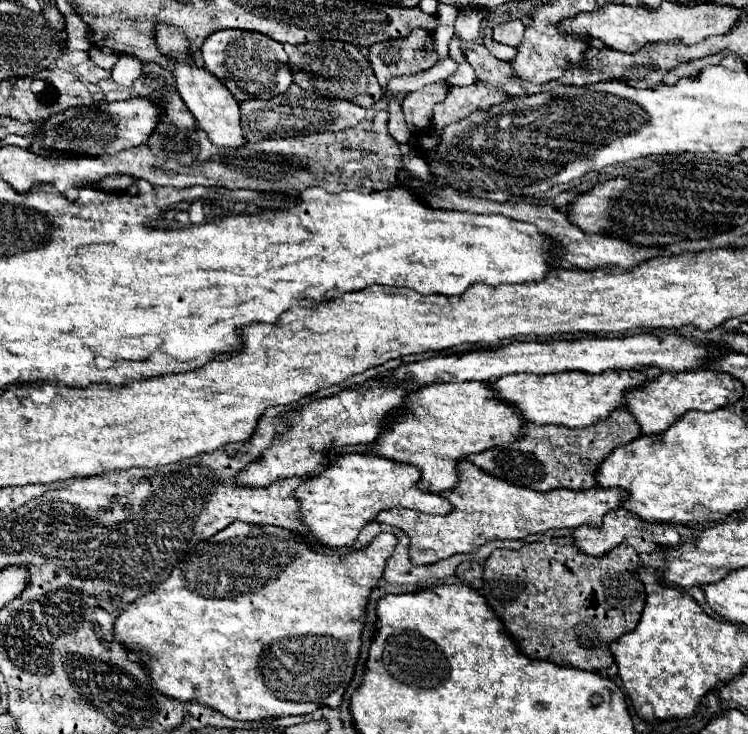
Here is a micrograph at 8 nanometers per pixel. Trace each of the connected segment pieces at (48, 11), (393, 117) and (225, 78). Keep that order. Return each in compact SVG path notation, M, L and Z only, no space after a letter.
M45 4L43 6L43 16L45 16L45 20L51 28L57 28L57 32L65 30L65 16L57 10L55 4Z
M388 101L389 103L389 120L387 122L387 127L389 134L399 142L399 144L407 144L411 134L405 126L405 116L403 116L403 111L401 108L401 101Z
M221 30L221 34L211 34L203 42L201 52L205 60L205 70L219 78L237 102L269 100L273 96L283 94L293 84L283 46L279 46L275 40L259 32Z

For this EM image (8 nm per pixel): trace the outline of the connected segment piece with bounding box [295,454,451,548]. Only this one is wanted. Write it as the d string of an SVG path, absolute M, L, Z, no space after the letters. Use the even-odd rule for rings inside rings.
M375 454L329 456L327 468L321 474L305 480L297 488L297 492L295 492L297 502L301 504L299 518L309 528L309 532L315 538L315 542L319 542L321 546L327 546L327 548L341 548L341 546L351 546L355 542L359 530L367 522L373 522L375 516L381 510L389 510L389 508L411 508L411 510L423 512L423 514L447 514L447 512L451 512L451 504L443 496L421 492L415 486L417 480L419 480L419 470L415 466L401 464L401 462L395 462L395 460L389 460L389 458L381 458L381 456L375 456Z

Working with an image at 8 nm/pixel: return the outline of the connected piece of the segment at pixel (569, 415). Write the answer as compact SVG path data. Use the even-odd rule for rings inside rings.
M605 370L603 374L587 374L587 372L563 372L549 376L509 374L489 386L497 398L511 404L517 410L517 414L521 414L521 418L529 424L581 428L607 418L609 412L615 408L623 408L625 390L637 388L645 382L647 378L639 370Z

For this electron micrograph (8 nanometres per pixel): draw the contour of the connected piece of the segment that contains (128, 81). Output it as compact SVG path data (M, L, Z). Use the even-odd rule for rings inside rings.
M121 54L115 64L115 70L111 70L111 74L117 84L131 86L135 82L135 78L141 74L141 66L143 66L143 62L137 56Z

